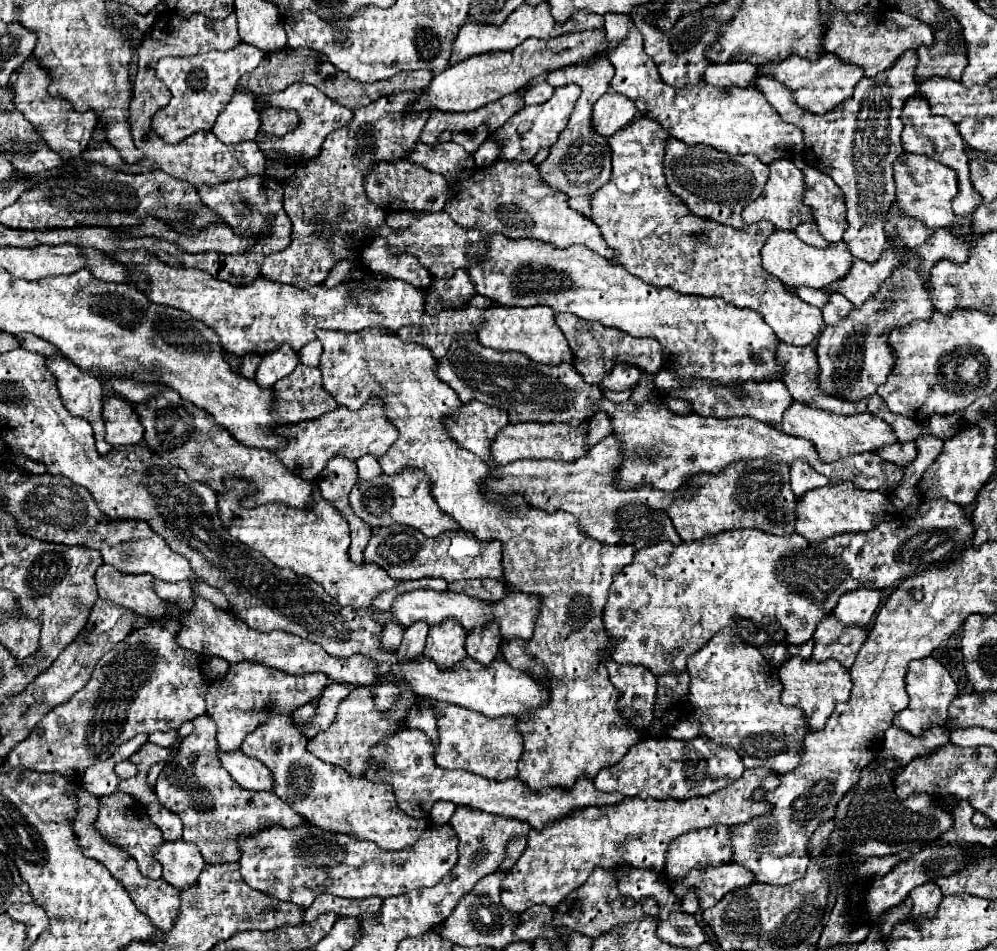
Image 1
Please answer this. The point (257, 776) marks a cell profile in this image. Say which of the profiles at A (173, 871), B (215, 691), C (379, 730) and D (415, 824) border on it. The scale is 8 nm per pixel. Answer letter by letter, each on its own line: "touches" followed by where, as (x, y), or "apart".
A: apart
B: touches (229, 751)
C: apart
D: touches (263, 765)

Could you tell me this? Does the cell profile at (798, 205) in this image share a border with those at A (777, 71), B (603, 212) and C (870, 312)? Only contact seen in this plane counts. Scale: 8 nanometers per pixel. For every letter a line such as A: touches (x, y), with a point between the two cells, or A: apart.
A: apart
B: touches (762, 222)
C: apart

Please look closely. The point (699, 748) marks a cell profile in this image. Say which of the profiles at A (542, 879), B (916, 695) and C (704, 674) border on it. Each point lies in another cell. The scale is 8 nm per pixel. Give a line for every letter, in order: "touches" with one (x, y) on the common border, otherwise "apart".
A: touches (689, 798)
B: apart
C: touches (726, 746)

